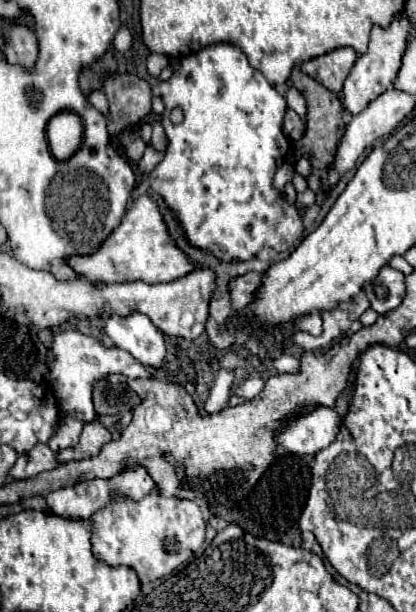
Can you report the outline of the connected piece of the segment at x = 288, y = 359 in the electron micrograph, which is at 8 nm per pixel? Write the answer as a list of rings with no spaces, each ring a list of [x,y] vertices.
[[[280,355],[280,357],[274,357],[272,359],[272,365],[280,371],[280,373],[292,373],[294,369],[298,369],[298,359],[294,355]]]

